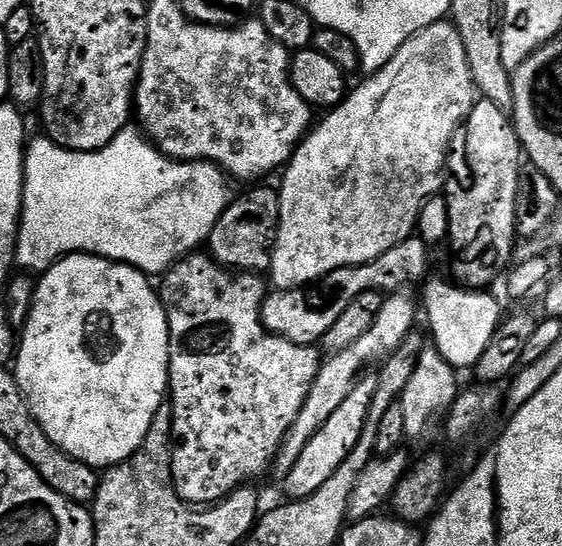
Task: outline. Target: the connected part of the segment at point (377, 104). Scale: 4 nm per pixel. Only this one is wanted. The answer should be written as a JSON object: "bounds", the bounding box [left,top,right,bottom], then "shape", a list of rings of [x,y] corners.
{"bounds":[269,20,477,290],"shape":[[[450,20],[429,22],[422,28],[416,29],[401,48],[397,48],[397,56],[389,60],[380,70],[374,71],[359,87],[352,89],[344,98],[340,106],[328,110],[323,118],[312,125],[309,133],[295,148],[287,163],[283,174],[283,186],[278,187],[279,203],[279,230],[275,233],[275,241],[271,252],[271,269],[269,277],[272,278],[274,289],[288,290],[304,286],[310,282],[317,282],[329,272],[346,266],[356,266],[372,262],[381,252],[389,252],[401,240],[412,237],[416,233],[416,222],[427,200],[440,193],[439,185],[443,182],[443,165],[447,162],[447,149],[451,146],[451,137],[455,129],[462,127],[471,114],[477,101],[477,91],[473,84],[473,76],[469,72],[469,60],[465,60],[465,44],[461,44],[461,36],[457,32],[455,23]]]}

